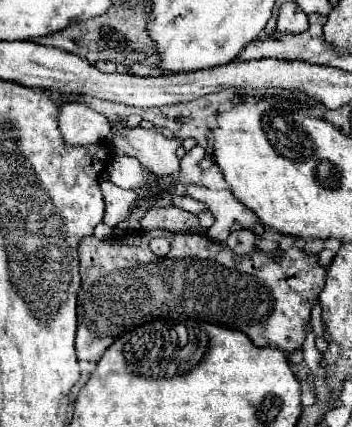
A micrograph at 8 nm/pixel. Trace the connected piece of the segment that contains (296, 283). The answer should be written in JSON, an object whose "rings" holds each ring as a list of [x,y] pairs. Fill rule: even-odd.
{"rings":[[[165,230],[153,232],[131,232],[123,240],[99,240],[87,236],[79,244],[81,258],[81,290],[77,296],[77,360],[99,362],[103,352],[133,326],[141,326],[155,318],[195,318],[211,322],[223,328],[239,330],[247,334],[255,346],[277,348],[283,352],[295,352],[303,346],[305,326],[311,316],[311,308],[325,282],[325,266],[321,266],[319,256],[307,254],[299,246],[291,250],[281,250],[281,254],[269,256],[267,252],[253,250],[249,254],[235,254],[227,244],[215,242],[207,236],[195,234],[173,234]],[[157,236],[169,236],[171,252],[165,258],[155,256],[147,242]]]}

